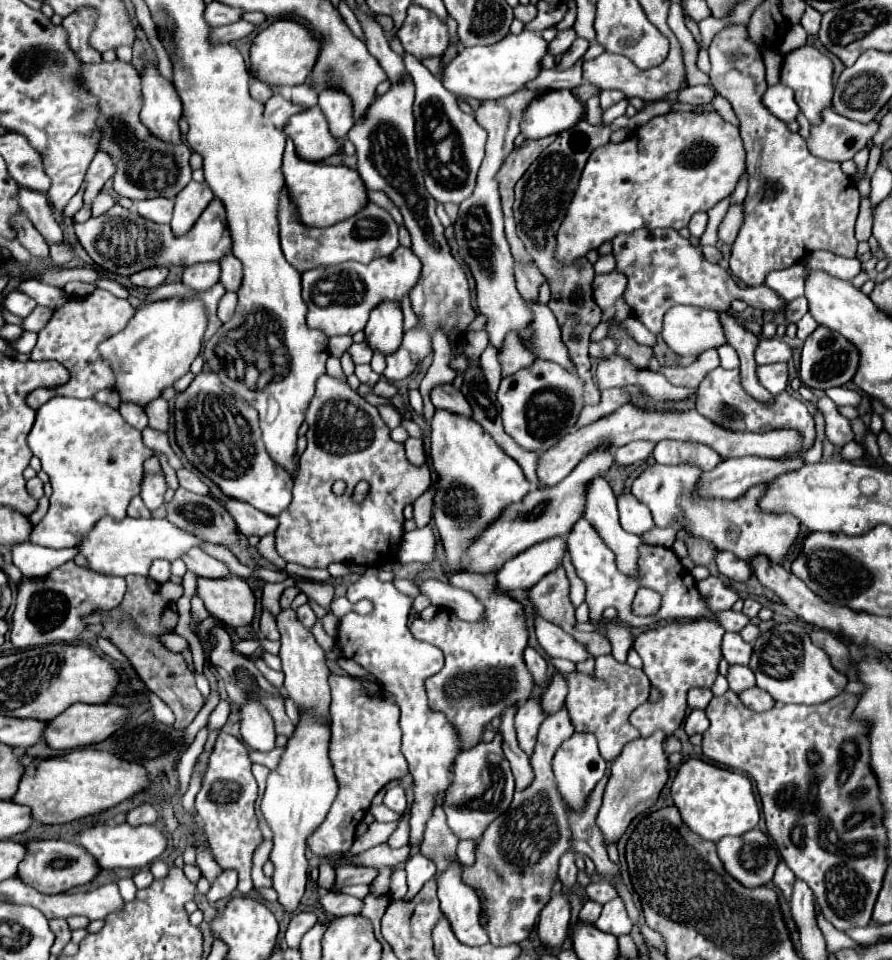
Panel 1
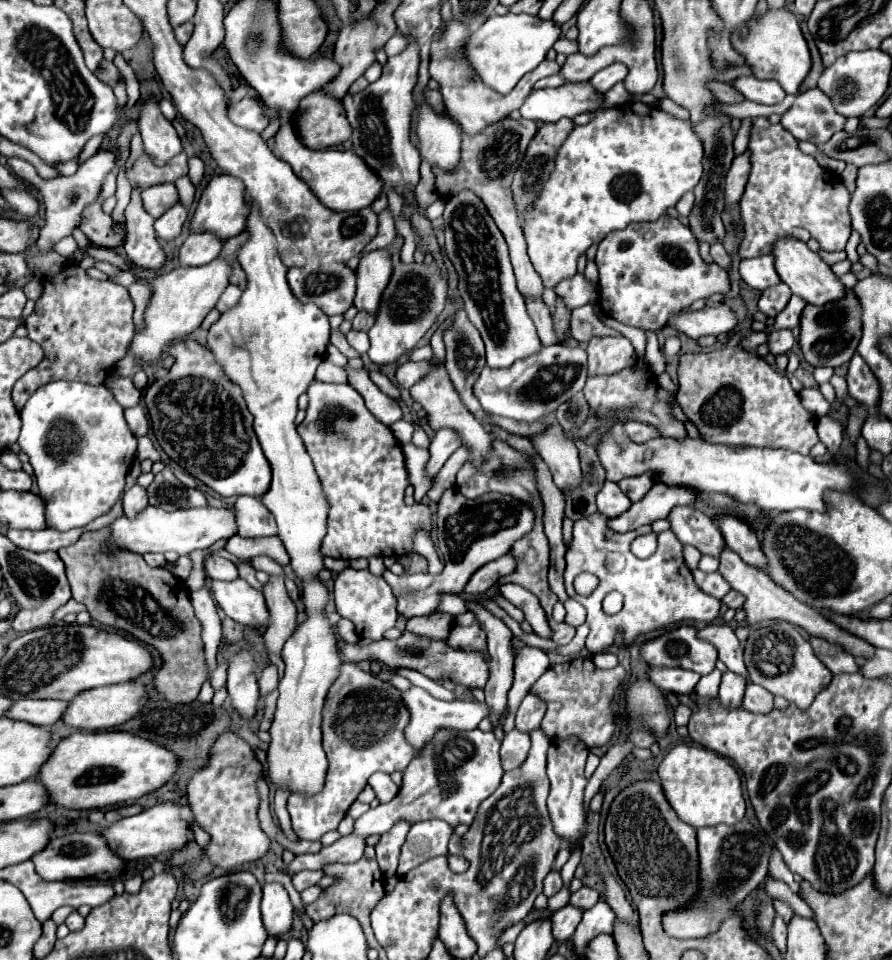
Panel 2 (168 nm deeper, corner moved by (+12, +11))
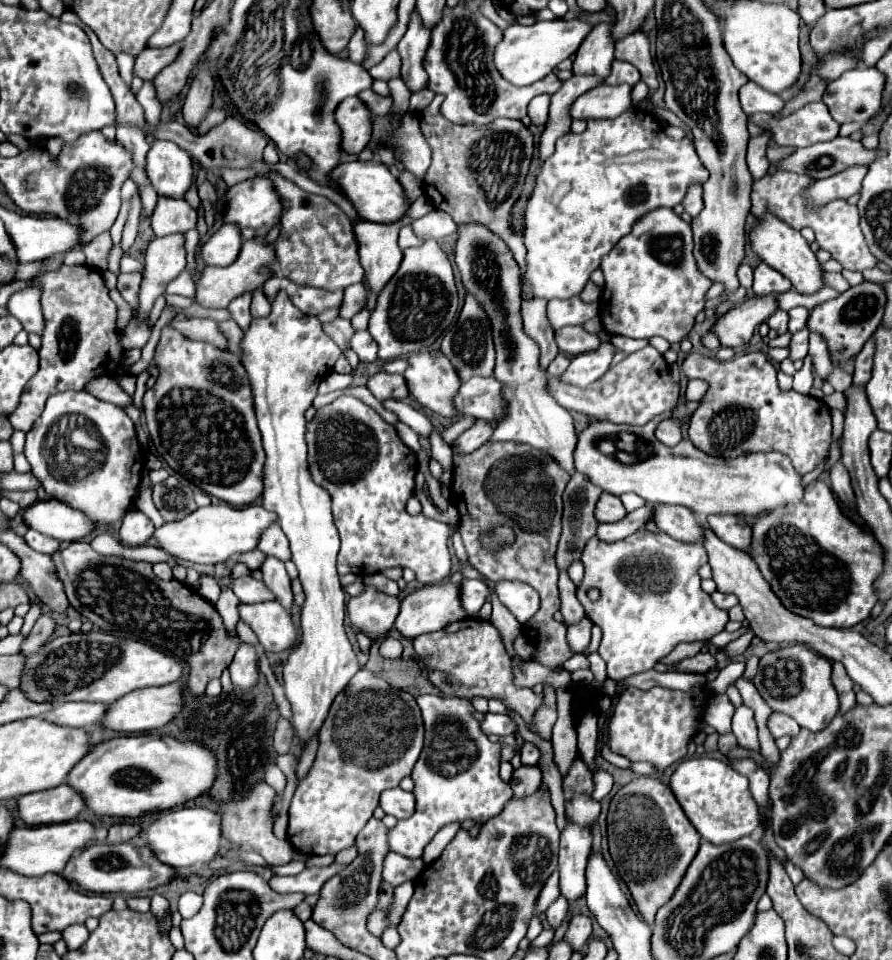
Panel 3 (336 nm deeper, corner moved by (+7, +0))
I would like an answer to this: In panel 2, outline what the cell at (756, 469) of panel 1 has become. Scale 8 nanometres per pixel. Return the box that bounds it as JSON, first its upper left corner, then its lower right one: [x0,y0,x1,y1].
[608,482,694,532]

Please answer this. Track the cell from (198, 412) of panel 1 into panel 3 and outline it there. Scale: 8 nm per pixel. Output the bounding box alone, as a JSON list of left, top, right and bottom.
[143,327,265,507]

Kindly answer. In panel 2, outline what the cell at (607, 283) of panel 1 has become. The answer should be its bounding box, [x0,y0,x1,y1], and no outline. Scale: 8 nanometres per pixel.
[554,274,596,310]

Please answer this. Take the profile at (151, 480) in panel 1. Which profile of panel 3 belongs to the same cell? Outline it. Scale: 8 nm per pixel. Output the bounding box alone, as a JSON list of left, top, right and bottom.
[121,509,153,545]

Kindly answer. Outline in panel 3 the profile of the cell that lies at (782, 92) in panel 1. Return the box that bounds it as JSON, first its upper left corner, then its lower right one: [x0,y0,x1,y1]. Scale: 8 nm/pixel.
[739,81,785,115]

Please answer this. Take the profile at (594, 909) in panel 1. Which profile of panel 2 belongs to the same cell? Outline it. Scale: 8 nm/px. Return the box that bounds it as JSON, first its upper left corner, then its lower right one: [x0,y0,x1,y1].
[550,906,582,942]

